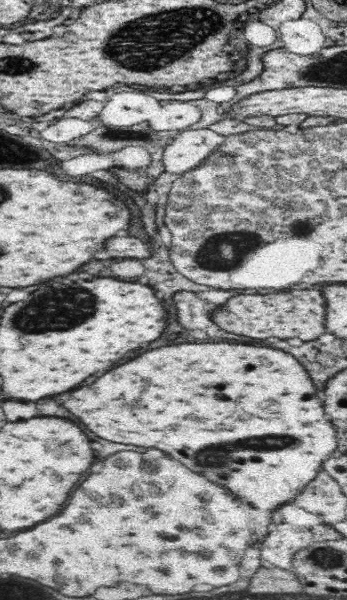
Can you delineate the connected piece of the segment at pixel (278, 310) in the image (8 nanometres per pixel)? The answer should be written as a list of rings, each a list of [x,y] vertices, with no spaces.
[[[303,289],[303,291],[285,291],[271,295],[233,295],[220,307],[211,312],[213,322],[221,329],[253,339],[276,337],[281,339],[299,338],[301,342],[311,341],[326,331],[326,305],[321,291]]]

